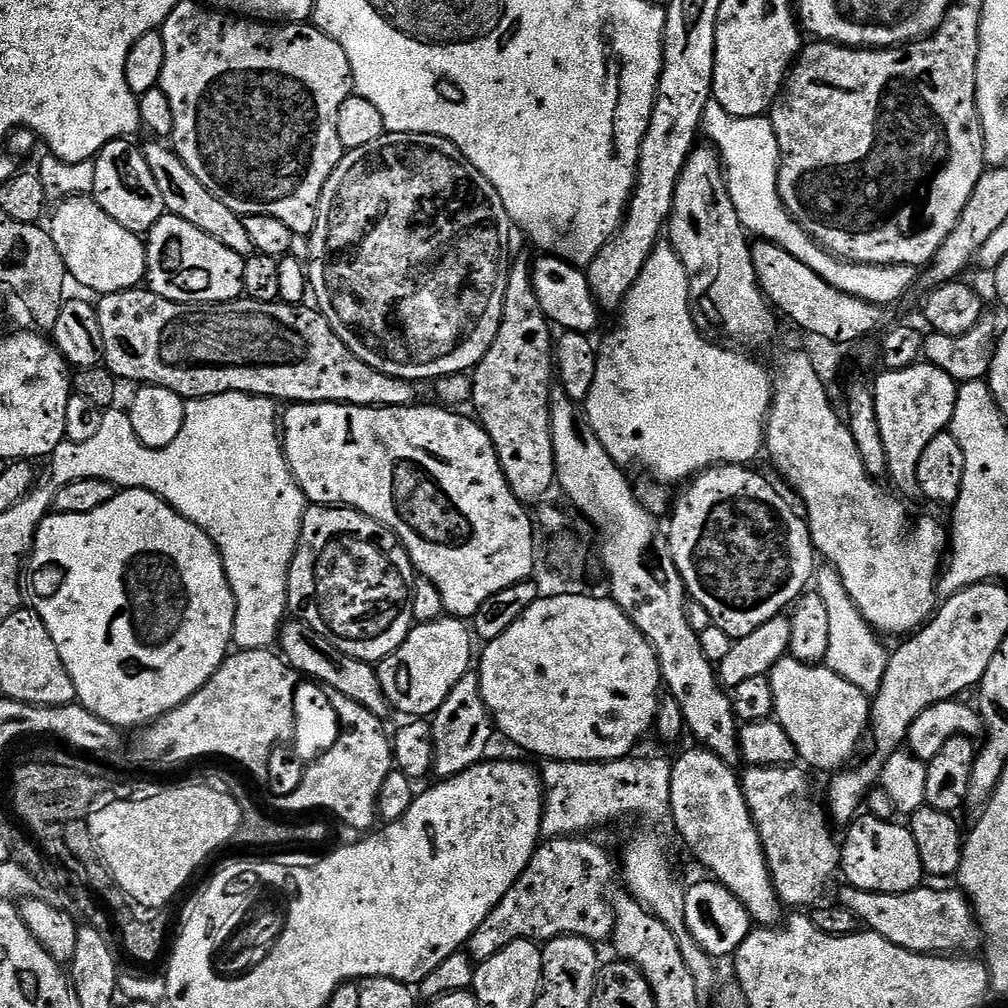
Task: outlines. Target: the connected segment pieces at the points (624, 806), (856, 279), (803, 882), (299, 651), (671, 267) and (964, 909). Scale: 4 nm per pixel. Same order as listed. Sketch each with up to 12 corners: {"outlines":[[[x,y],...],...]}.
{"outlines":[[[554,760],[540,835],[669,819],[671,763]],[[715,98],[706,136],[745,232],[830,286],[891,306],[915,264],[853,264],[821,248],[780,201],[772,121]],[[800,766],[739,777],[781,905],[823,901],[840,844]],[[295,618],[278,652],[329,693],[389,715],[375,667],[342,654]],[[658,246],[588,425],[664,486],[764,448],[773,377],[696,329]],[[844,886],[867,931],[933,956],[975,953],[982,932],[960,890],[886,894]]]}

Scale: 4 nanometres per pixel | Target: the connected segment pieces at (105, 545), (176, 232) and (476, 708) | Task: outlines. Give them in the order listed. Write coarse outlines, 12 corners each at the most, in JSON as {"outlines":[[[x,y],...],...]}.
{"outlines":[[[141,488],[44,516],[22,572],[118,730],[233,647],[219,548]],[[182,218],[146,233],[149,292],[241,299],[245,257]],[[479,675],[461,678],[430,718],[437,777],[489,755],[494,721]]]}

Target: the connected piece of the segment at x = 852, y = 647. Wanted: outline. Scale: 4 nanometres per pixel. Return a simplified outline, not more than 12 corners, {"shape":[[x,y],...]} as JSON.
{"shape":[[829,564],[814,590],[829,614],[825,665],[869,696],[889,649]]}

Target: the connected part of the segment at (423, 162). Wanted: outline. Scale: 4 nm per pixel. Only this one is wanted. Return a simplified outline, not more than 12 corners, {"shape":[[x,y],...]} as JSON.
{"shape":[[452,143],[347,149],[315,307],[396,380],[471,373],[514,225]]}

